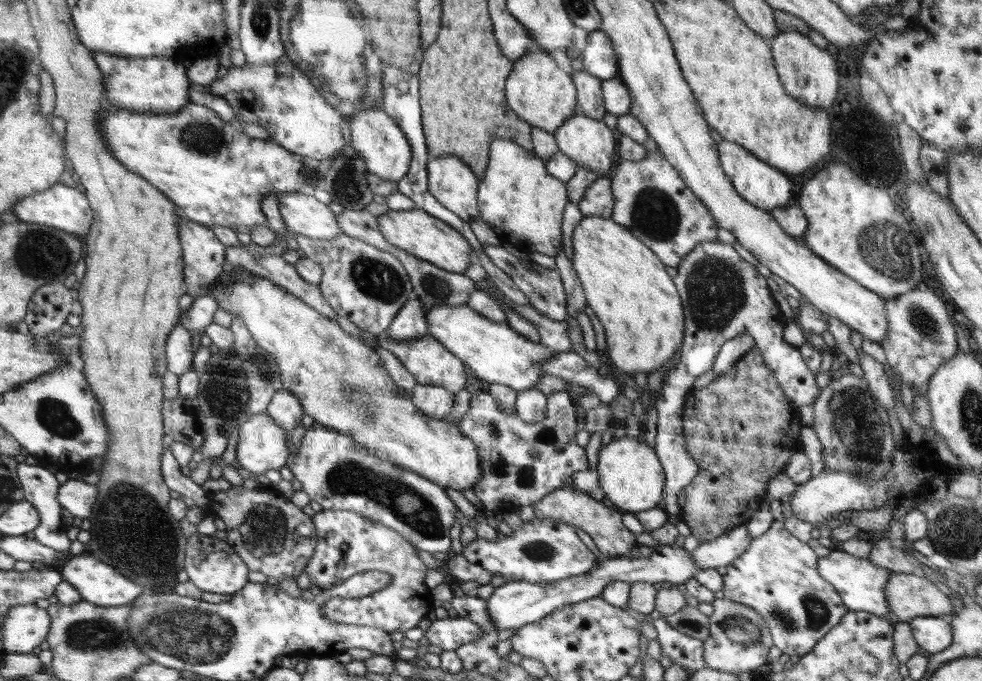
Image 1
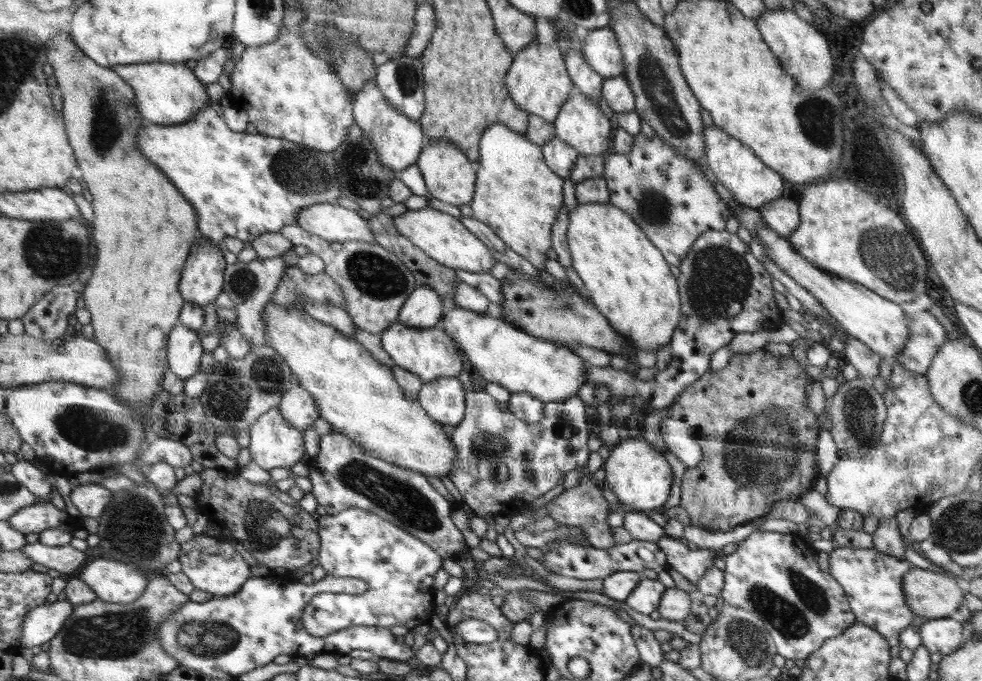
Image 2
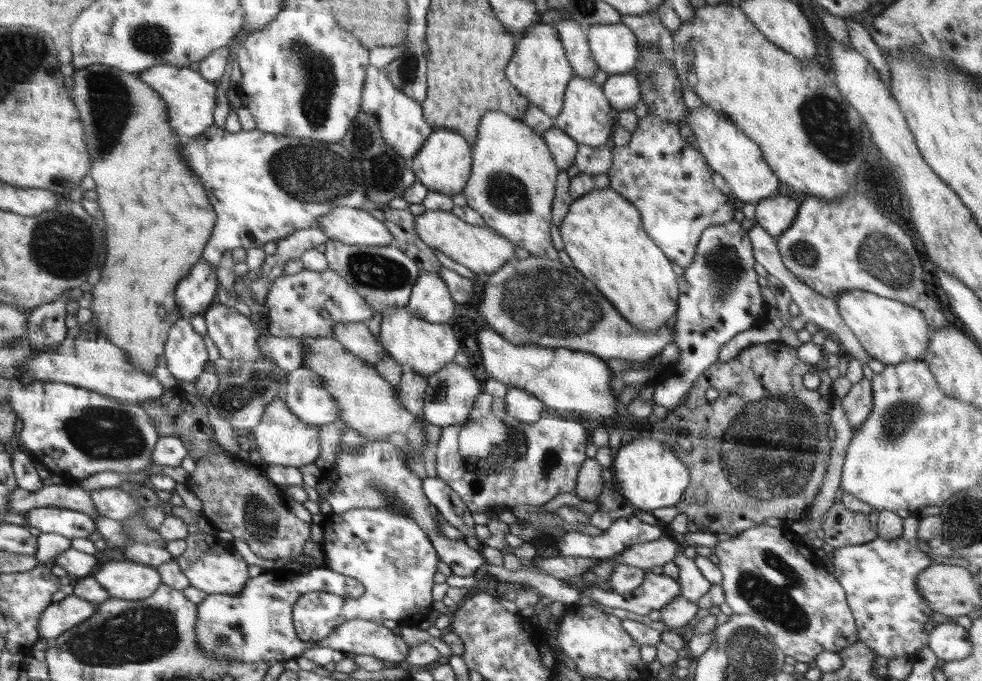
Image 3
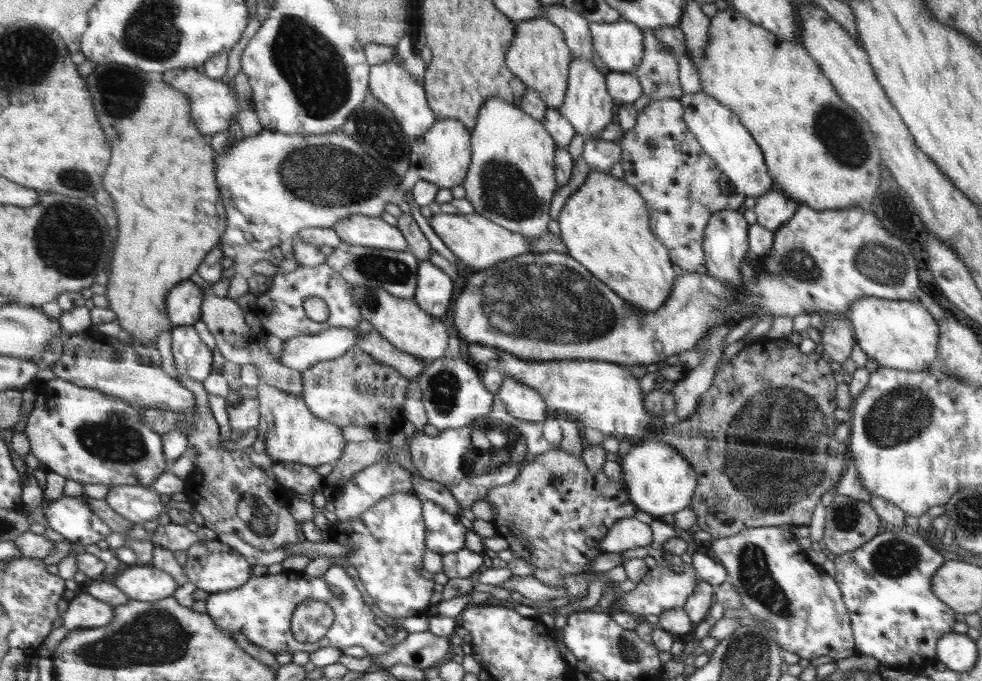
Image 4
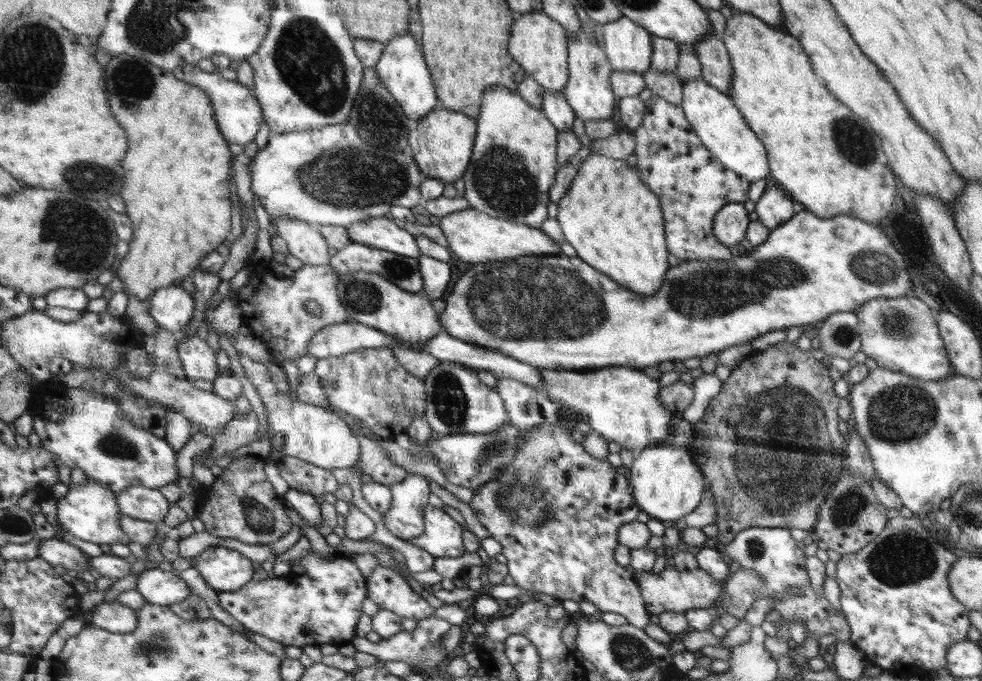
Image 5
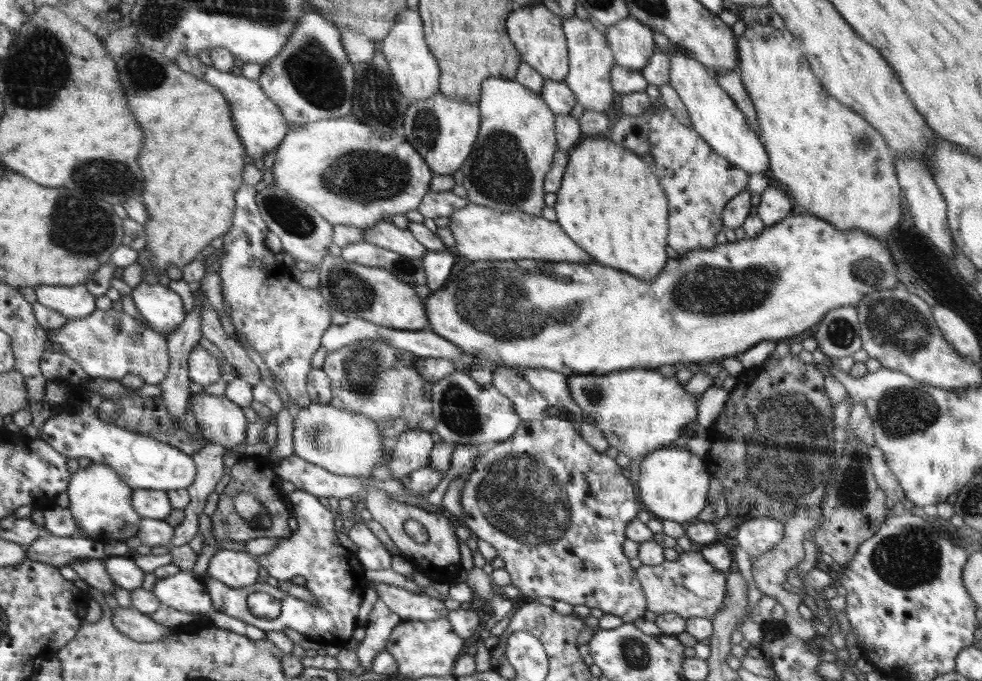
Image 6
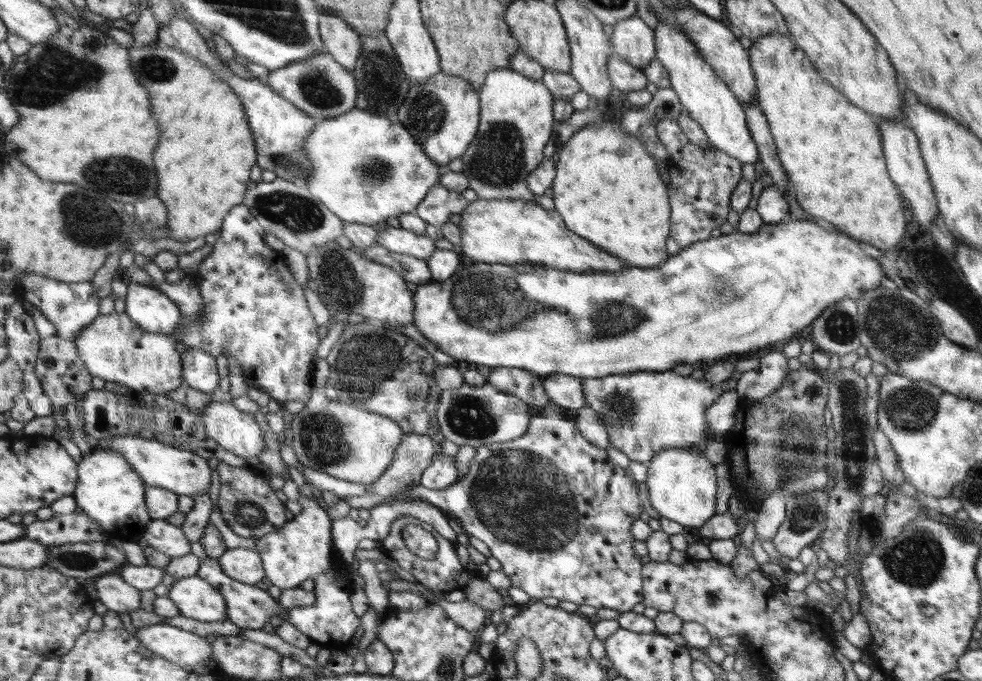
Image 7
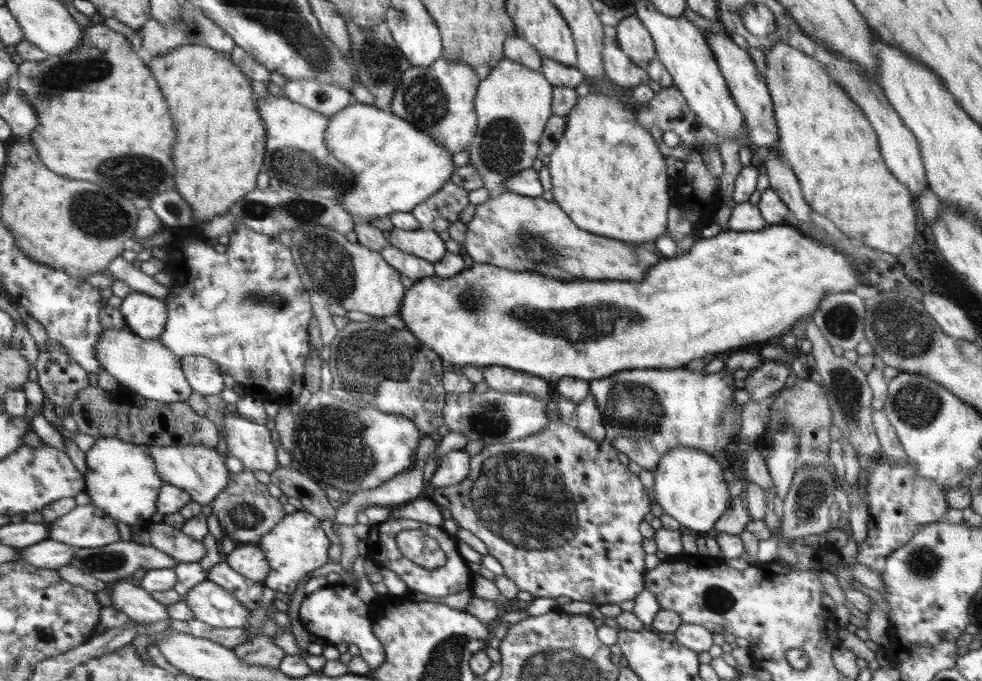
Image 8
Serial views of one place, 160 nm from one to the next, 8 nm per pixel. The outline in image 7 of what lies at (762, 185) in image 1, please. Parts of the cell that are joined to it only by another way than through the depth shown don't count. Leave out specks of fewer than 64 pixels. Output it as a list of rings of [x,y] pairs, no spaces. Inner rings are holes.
[[[659,22],[654,32],[656,58],[668,71],[671,87],[679,96],[684,110],[702,127],[709,144],[741,163],[756,163],[759,152],[750,134],[746,113],[727,83],[716,76],[712,66],[701,57],[698,47],[681,30]]]

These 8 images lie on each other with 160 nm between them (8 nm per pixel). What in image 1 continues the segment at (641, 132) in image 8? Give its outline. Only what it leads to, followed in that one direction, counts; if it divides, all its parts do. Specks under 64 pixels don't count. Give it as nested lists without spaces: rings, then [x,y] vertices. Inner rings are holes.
[[[586,216],[573,230],[573,268],[580,280],[586,307],[594,311],[604,327],[607,350],[604,358],[616,366],[625,379],[639,372],[650,373],[664,366],[683,345],[684,312],[682,301],[666,266],[631,232],[611,218]]]

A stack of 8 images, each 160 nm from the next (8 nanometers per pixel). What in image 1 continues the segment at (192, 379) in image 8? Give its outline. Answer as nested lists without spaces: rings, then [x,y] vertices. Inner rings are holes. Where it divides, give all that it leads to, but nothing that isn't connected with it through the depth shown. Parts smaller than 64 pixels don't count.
[[[179,325],[171,331],[164,350],[167,355],[168,371],[178,376],[189,371],[188,368],[192,366],[192,350],[190,350],[192,336],[193,334],[187,328]]]

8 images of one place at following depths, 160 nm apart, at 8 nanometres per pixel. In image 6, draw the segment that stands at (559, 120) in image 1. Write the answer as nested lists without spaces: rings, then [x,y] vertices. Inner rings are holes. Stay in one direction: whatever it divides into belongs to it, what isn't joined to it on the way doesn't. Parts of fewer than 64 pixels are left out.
[[[539,3],[534,6],[516,7],[507,18],[507,34],[511,37],[522,61],[537,70],[545,79],[560,82],[566,80],[570,72],[570,52],[567,50],[567,37],[563,30],[563,18],[550,12]]]

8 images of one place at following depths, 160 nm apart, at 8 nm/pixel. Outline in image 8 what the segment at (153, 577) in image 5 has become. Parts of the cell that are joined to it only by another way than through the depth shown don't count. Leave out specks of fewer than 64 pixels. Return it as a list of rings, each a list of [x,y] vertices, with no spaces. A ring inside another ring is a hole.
[[[211,580],[193,586],[183,601],[194,613],[194,619],[218,628],[240,628],[248,625],[250,610],[231,591]]]

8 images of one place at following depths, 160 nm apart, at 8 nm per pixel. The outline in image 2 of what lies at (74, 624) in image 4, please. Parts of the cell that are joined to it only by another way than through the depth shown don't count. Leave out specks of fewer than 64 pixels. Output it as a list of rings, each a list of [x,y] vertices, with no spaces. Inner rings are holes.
[[[57,600],[29,610],[21,624],[20,650],[48,644],[48,640],[54,638],[55,634],[66,624],[74,608],[75,605],[67,600]]]

